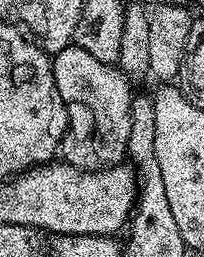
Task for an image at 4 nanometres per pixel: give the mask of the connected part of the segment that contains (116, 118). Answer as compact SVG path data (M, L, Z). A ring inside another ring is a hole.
M74 44L52 57L56 97L63 105L69 126L59 140L60 157L78 170L102 170L126 159L130 131L130 81L112 63L101 61Z

